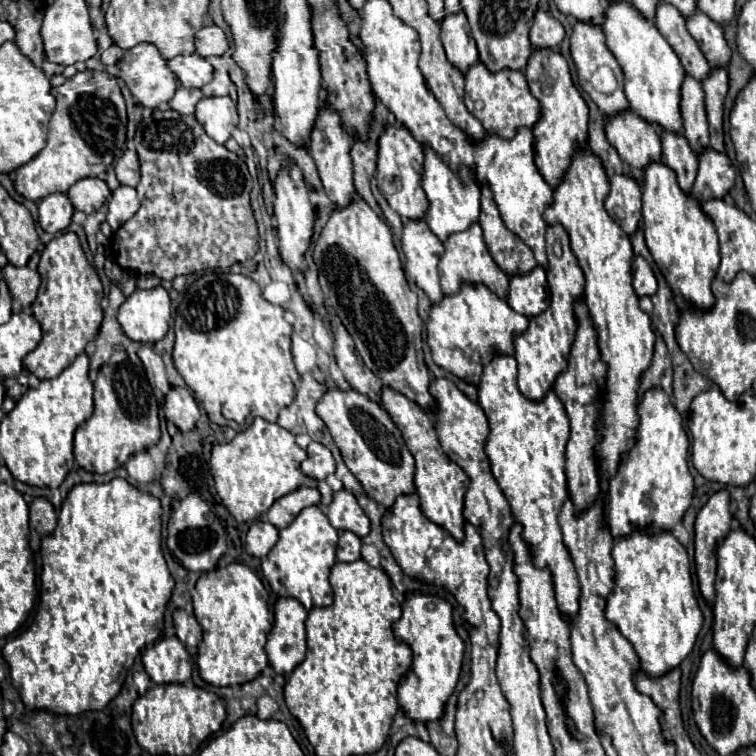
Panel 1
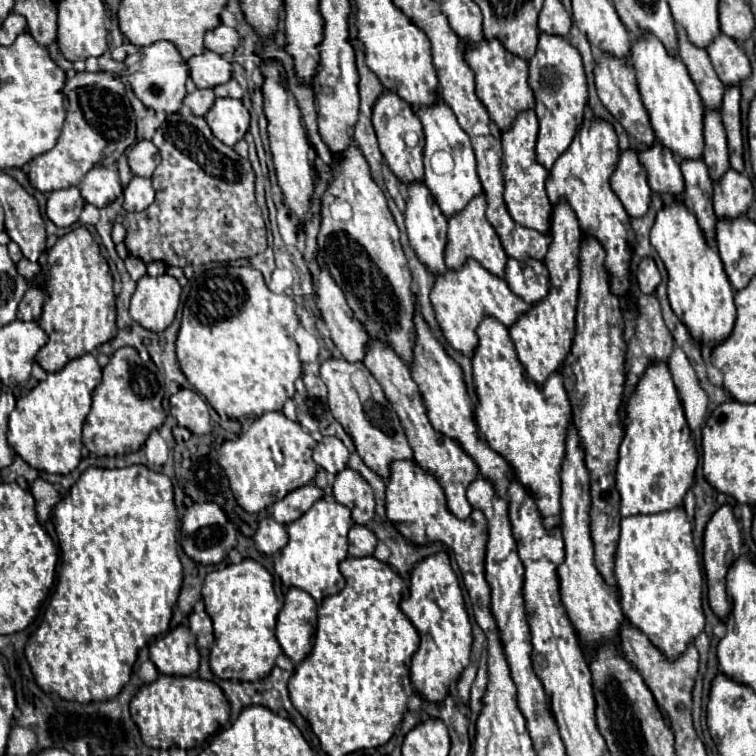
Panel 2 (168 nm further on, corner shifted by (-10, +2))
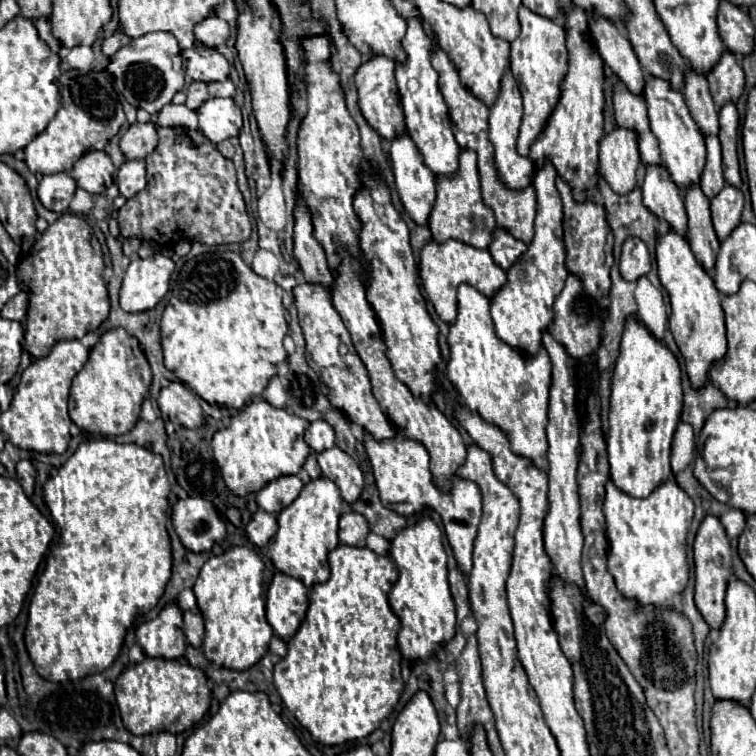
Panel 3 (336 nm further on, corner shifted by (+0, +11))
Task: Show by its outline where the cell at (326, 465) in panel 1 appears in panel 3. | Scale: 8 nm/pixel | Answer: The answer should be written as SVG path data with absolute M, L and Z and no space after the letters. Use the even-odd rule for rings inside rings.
M313 421L305 431L305 443L315 451L323 453L335 447L335 431L327 421Z

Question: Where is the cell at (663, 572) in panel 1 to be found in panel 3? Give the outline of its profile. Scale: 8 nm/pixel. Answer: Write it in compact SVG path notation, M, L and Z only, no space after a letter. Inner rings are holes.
M611 481L607 483L603 513L607 519L607 569L625 599L637 601L641 607L655 605L673 609L673 597L679 595L689 581L689 563L685 553L685 537L693 519L693 501L679 489L675 481L665 481L645 499L629 497Z

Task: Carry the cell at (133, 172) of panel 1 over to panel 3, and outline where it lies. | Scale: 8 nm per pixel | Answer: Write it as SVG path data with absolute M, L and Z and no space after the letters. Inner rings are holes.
M133 123L127 133L121 137L121 151L129 161L143 161L153 153L157 145L157 131L153 123Z

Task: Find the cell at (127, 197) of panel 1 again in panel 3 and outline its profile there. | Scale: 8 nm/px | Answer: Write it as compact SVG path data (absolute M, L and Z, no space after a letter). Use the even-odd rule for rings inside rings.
M125 161L119 169L119 191L125 199L135 197L147 183L145 179L145 163L143 161Z

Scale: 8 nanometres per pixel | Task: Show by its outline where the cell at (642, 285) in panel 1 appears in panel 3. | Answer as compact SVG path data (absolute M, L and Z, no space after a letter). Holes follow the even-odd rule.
M629 237L623 243L619 269L621 269L623 279L627 279L627 281L637 281L639 277L643 277L651 271L651 257L649 257L647 245L641 239Z

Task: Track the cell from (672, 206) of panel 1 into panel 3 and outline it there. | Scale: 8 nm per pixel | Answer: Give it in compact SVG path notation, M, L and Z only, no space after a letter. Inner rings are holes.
M675 229L657 235L655 253L659 265L659 281L669 293L669 301L671 301L669 329L675 337L677 347L681 349L681 355L685 357L689 379L693 381L693 385L701 385L701 381L707 381L711 361L721 359L727 349L721 293L717 291L713 277L697 261L695 253L689 247L687 237L683 237Z

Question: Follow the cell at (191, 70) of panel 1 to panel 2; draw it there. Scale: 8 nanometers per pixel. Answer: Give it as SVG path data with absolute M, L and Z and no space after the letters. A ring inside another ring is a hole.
M205 50L203 54L189 58L187 66L191 80L197 88L215 88L219 84L225 84L227 80L231 80L233 72L231 64L211 50Z

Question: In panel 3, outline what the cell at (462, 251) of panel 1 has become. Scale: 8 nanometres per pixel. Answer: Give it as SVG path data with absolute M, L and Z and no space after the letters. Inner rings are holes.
M463 149L459 155L459 173L457 177L437 177L437 201L433 205L429 217L429 229L433 241L443 243L447 239L463 241L475 249L487 249L493 241L493 233L497 229L493 211L483 205L481 189L479 189L479 173L477 173L477 155L469 149Z

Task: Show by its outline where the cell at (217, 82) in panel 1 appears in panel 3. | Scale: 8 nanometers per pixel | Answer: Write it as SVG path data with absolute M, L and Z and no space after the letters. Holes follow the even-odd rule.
M231 79L225 81L213 81L207 85L211 97L233 97L235 95L235 85Z

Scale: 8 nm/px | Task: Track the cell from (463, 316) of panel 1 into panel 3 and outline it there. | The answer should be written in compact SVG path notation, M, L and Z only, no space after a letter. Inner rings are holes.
M449 239L445 243L429 241L421 253L419 275L421 275L423 289L427 293L427 299L433 303L437 315L447 325L455 323L455 319L457 319L457 287L461 283L475 287L479 293L483 293L489 299L507 283L507 273L493 263L493 259L487 251L479 251L471 245L465 245L455 239Z

